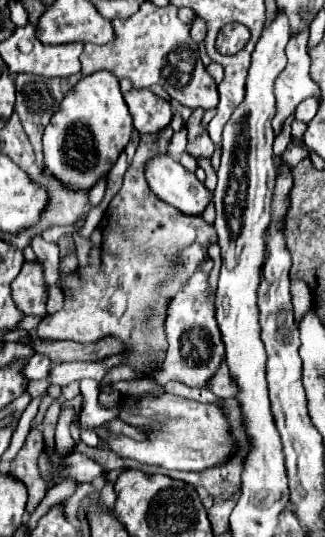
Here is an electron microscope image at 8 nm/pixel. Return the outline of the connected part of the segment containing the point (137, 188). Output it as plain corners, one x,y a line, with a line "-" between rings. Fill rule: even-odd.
168,126
162,134
150,134
140,136
140,144
136,148
136,154
132,158
130,168
124,174
124,186
122,190
112,198
106,210
106,228
96,230
92,236
92,250
88,254
88,266
76,266
70,274
64,274
60,284
60,290
64,294
64,308
56,314
48,314
38,324
36,336
46,340
74,340
74,342
96,342
104,336
116,336
122,342
126,342
128,350
132,350
134,358
128,360
142,376
148,376
162,360
168,348
166,334
164,334
164,316
166,316
166,302
170,296
174,296
198,268
200,262
206,258
206,246
216,240
214,228
208,226
200,216
184,216
170,204
162,202
150,188
144,178
144,166
148,160
168,154
172,128
-
150,242
152,248
140,250
138,246

